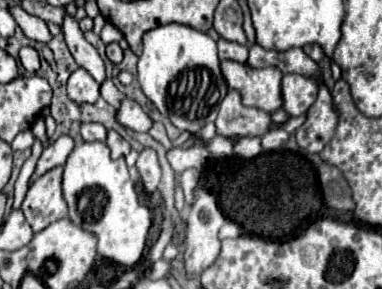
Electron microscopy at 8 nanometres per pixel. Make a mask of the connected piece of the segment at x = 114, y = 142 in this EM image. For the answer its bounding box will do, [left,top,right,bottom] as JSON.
[106,130,130,158]

